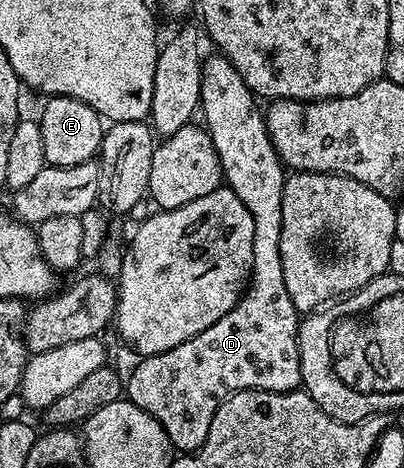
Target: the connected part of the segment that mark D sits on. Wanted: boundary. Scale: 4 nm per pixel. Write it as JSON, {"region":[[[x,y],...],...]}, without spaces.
{"region":[[[219,52],[213,54],[211,59],[208,57],[202,63],[203,79],[200,82],[199,105],[205,129],[211,135],[219,157],[226,189],[232,190],[237,200],[241,200],[241,204],[249,208],[249,216],[253,216],[251,276],[238,304],[228,314],[221,316],[217,324],[185,340],[185,344],[177,344],[177,348],[140,357],[139,363],[132,368],[131,375],[128,373],[125,378],[126,397],[133,404],[137,404],[137,408],[145,408],[145,412],[149,412],[149,416],[153,416],[153,420],[157,420],[157,424],[165,428],[172,447],[179,452],[194,452],[203,447],[205,436],[209,436],[209,424],[213,424],[217,408],[230,394],[235,394],[238,390],[297,390],[303,380],[299,359],[301,314],[295,309],[293,300],[289,300],[289,288],[285,288],[285,272],[281,268],[281,200],[285,167],[273,148],[271,137],[267,135],[264,111],[255,107],[256,95],[251,93],[245,80],[241,80],[241,72],[233,68],[228,58]]]}

